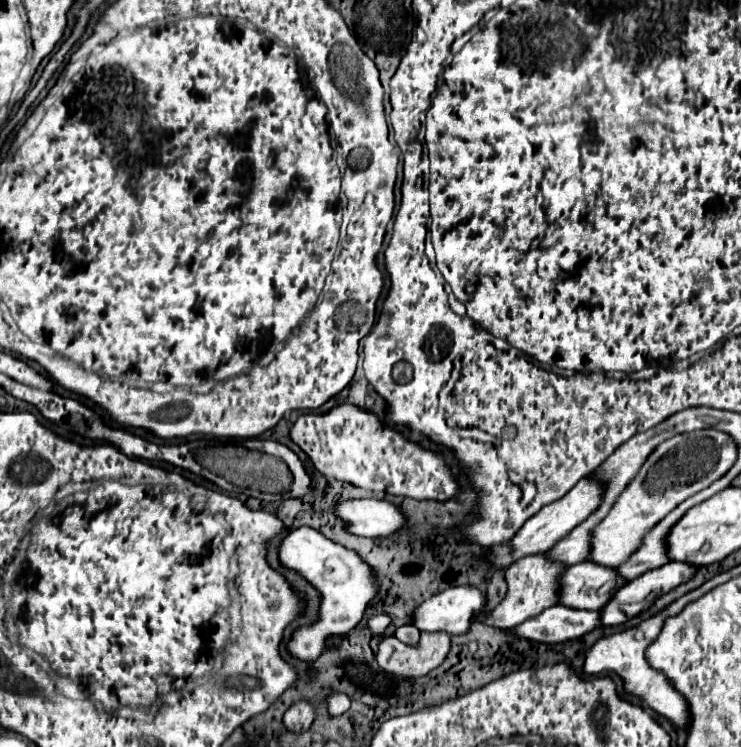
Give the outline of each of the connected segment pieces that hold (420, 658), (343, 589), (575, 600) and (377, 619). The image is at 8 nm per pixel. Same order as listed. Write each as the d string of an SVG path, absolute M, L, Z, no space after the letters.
M422 631L420 647L408 647L394 635L386 635L378 645L376 659L380 669L388 675L398 679L416 679L440 667L440 663L448 657L448 651L450 635L444 635L444 631Z
M298 527L284 537L280 545L280 563L304 575L306 581L310 581L322 593L320 623L300 627L288 643L290 653L302 661L314 661L322 653L326 637L336 633L348 633L350 629L354 629L362 621L364 611L374 599L374 595L380 593L380 581L374 569L356 551L326 539L312 527Z
M578 563L568 567L562 575L560 605L576 609L602 609L614 593L604 591L608 581L616 581L620 575L612 567L600 567L600 563Z
M374 615L374 617L368 619L368 627L370 627L374 633L378 633L378 635L382 635L388 625L390 625L390 617L388 617L388 615Z

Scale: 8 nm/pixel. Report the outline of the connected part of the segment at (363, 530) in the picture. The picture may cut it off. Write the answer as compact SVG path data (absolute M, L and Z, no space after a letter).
M354 499L336 505L336 515L346 521L346 529L362 537L388 537L406 527L408 517L400 507L378 499Z

